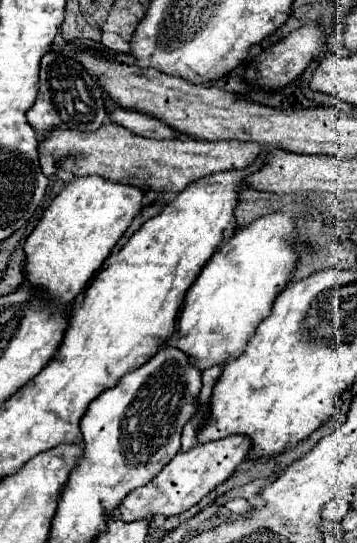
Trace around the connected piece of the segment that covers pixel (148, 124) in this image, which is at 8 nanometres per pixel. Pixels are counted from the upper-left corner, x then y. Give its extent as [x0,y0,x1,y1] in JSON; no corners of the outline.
[110,108,180,138]

